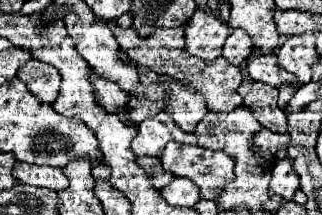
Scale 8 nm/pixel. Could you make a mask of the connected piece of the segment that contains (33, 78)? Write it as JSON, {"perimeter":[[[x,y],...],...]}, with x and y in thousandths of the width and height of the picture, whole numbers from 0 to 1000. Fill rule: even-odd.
{"perimeter":[[[99,274],[75,312],[56,321],[50,358],[130,470],[130,479],[161,479],[180,442],[186,414],[186,340],[130,284]]]}

